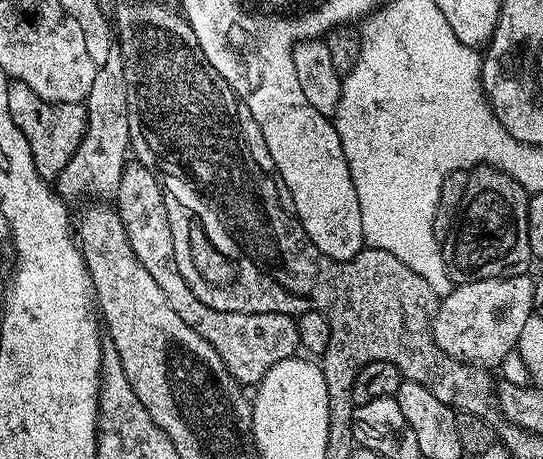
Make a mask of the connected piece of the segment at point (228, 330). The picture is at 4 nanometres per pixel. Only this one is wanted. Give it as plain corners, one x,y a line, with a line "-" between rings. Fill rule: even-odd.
137,163
127,164
124,175
120,179
116,208
124,223
124,231
128,231
128,243
132,243
132,251
136,259
144,263
144,271
148,271
148,275
152,275
152,279
160,283
160,291
164,291
168,303
172,303
176,315
180,315
180,319
184,319
184,323
188,323
188,327
192,327
196,335
200,335
214,348
216,355
220,355
224,367
228,367
231,375
238,380
238,384
243,387
257,386
258,382
264,379
264,375
268,375
268,371
276,367
276,363
295,356
299,352
298,322
289,313
221,313
200,303
200,299
196,299
196,295
189,289
188,283
177,269
176,255
173,254
172,234
169,230
169,212
166,210
167,200
167,194
154,176
152,169

